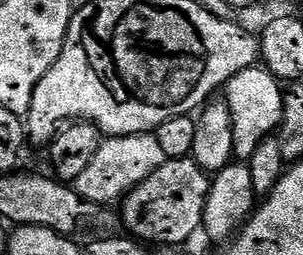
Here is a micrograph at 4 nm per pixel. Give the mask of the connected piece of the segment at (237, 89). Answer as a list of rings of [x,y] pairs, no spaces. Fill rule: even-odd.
[[[256,64],[237,72],[225,87],[225,101],[232,117],[234,157],[250,160],[253,152],[261,148],[264,140],[272,137],[283,122],[283,92],[280,79],[271,75],[262,65]]]

